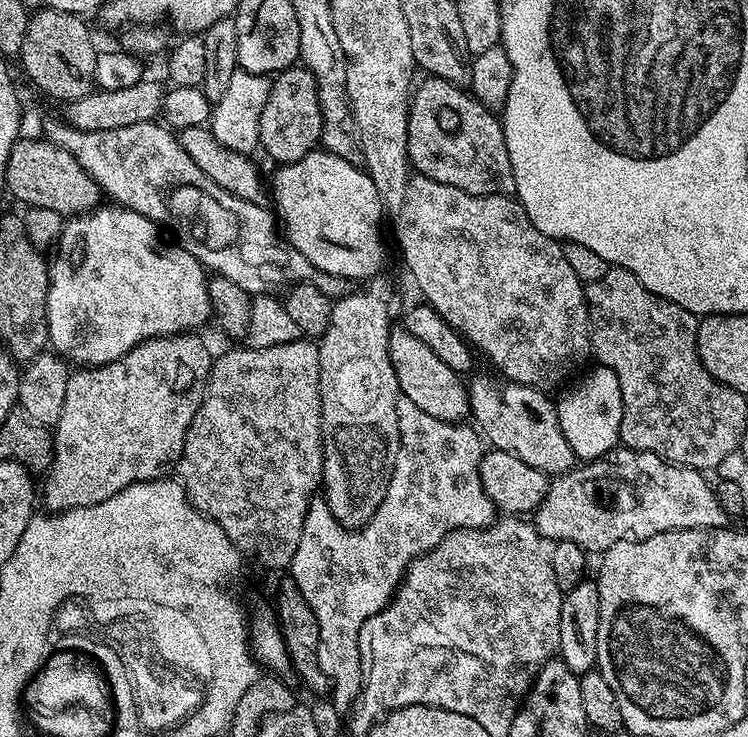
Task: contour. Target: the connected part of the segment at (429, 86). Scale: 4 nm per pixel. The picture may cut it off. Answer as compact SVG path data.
M429 75L415 85L408 106L408 159L411 167L421 176L429 176L438 182L446 182L458 190L466 190L475 196L503 196L516 187L514 170L510 166L510 154L506 150L503 123L497 113L476 101L471 91L442 78Z

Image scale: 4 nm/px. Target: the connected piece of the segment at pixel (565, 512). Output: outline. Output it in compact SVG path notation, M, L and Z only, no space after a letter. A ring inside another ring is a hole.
M623 446L617 447L610 458L604 458L595 466L576 466L572 471L557 476L549 483L546 498L535 510L536 529L552 541L569 540L582 546L589 554L603 554L610 546L627 540L645 540L659 532L677 532L687 528L727 528L730 517L718 506L716 489L703 471L681 468L649 452L633 452Z

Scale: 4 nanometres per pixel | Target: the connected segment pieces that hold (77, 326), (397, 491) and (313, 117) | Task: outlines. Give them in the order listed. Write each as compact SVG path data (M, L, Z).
M97 206L91 211L72 214L63 221L62 227L54 241L56 257L51 257L48 266L48 297L46 298L46 318L48 319L48 343L53 353L59 354L65 361L77 360L80 366L95 366L109 364L119 356L125 356L134 346L143 340L151 340L153 336L175 336L196 330L199 324L204 324L212 316L212 303L208 297L208 281L206 269L200 261L195 260L179 243L167 244L156 233L157 221L147 220L141 212L135 212L123 206L104 208Z
M402 395L398 398L396 409L398 410L400 449L396 455L396 464L392 468L392 476L388 479L388 489L376 512L368 519L367 524L363 528L353 530L345 528L344 525L336 521L327 500L313 498L308 503L306 516L302 522L302 538L298 538L298 550L294 550L294 558L290 565L290 574L294 578L294 582L298 582L298 590L302 590L302 595L305 596L306 602L310 602L310 610L314 610L314 618L318 618L318 666L322 666L322 674L326 674L328 679L330 701L332 700L333 706L341 714L347 714L352 711L352 704L360 693L360 689L364 686L362 662L360 661L360 631L362 626L371 616L382 611L388 605L388 601L395 596L396 590L404 578L404 571L412 565L413 560L417 560L420 556L425 556L431 548L438 546L438 542L442 542L442 538L446 538L446 534L450 534L459 528L484 528L491 524L494 519L492 499L484 492L484 487L480 481L480 461L484 459L486 451L485 445L482 443L481 433L468 422L453 422L451 420L443 420L442 418L434 418L434 414L426 414L426 410L420 409L419 406L414 406L414 402L410 402L410 398Z
M293 66L275 73L271 81L266 106L262 106L260 148L277 165L298 162L320 144L322 106L318 102L316 79L308 68Z

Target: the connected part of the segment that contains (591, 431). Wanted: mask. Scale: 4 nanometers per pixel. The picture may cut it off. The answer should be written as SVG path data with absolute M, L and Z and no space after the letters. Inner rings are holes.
M592 366L573 384L567 394L562 395L560 400L557 399L556 405L563 437L577 459L584 462L601 459L619 443L621 420L624 417L621 386L618 376L608 367Z

